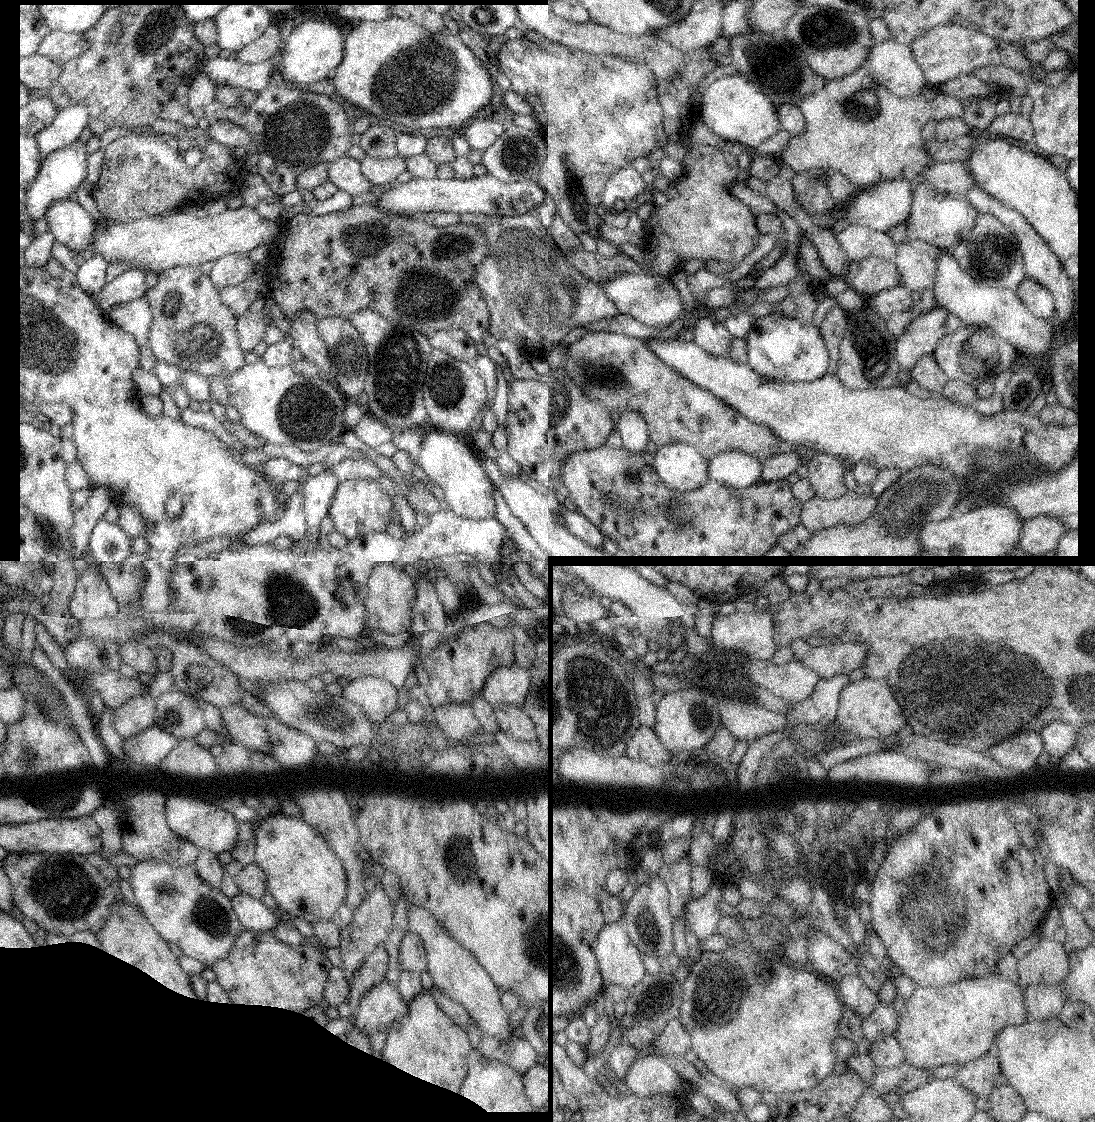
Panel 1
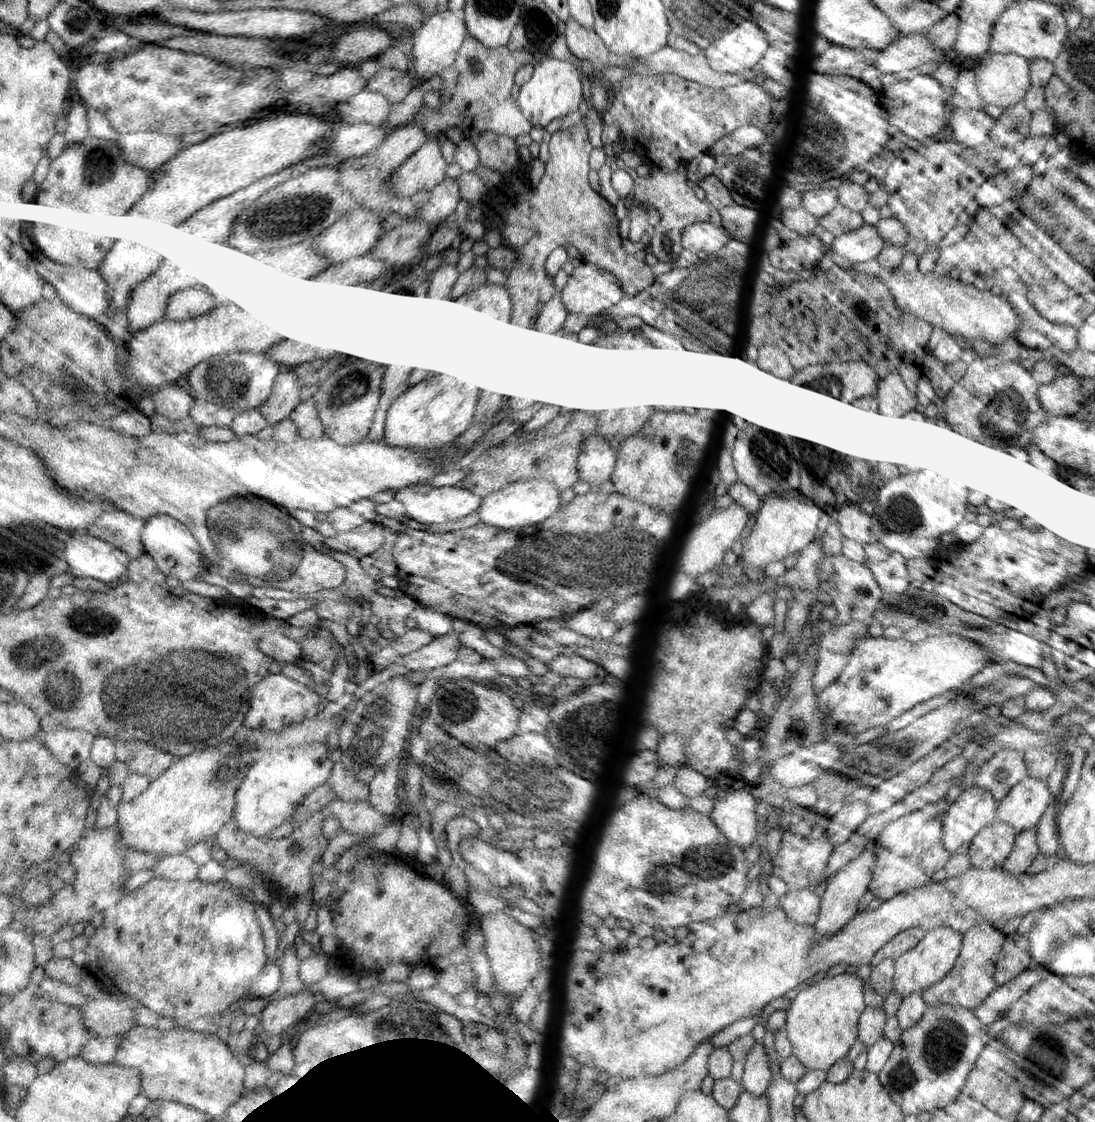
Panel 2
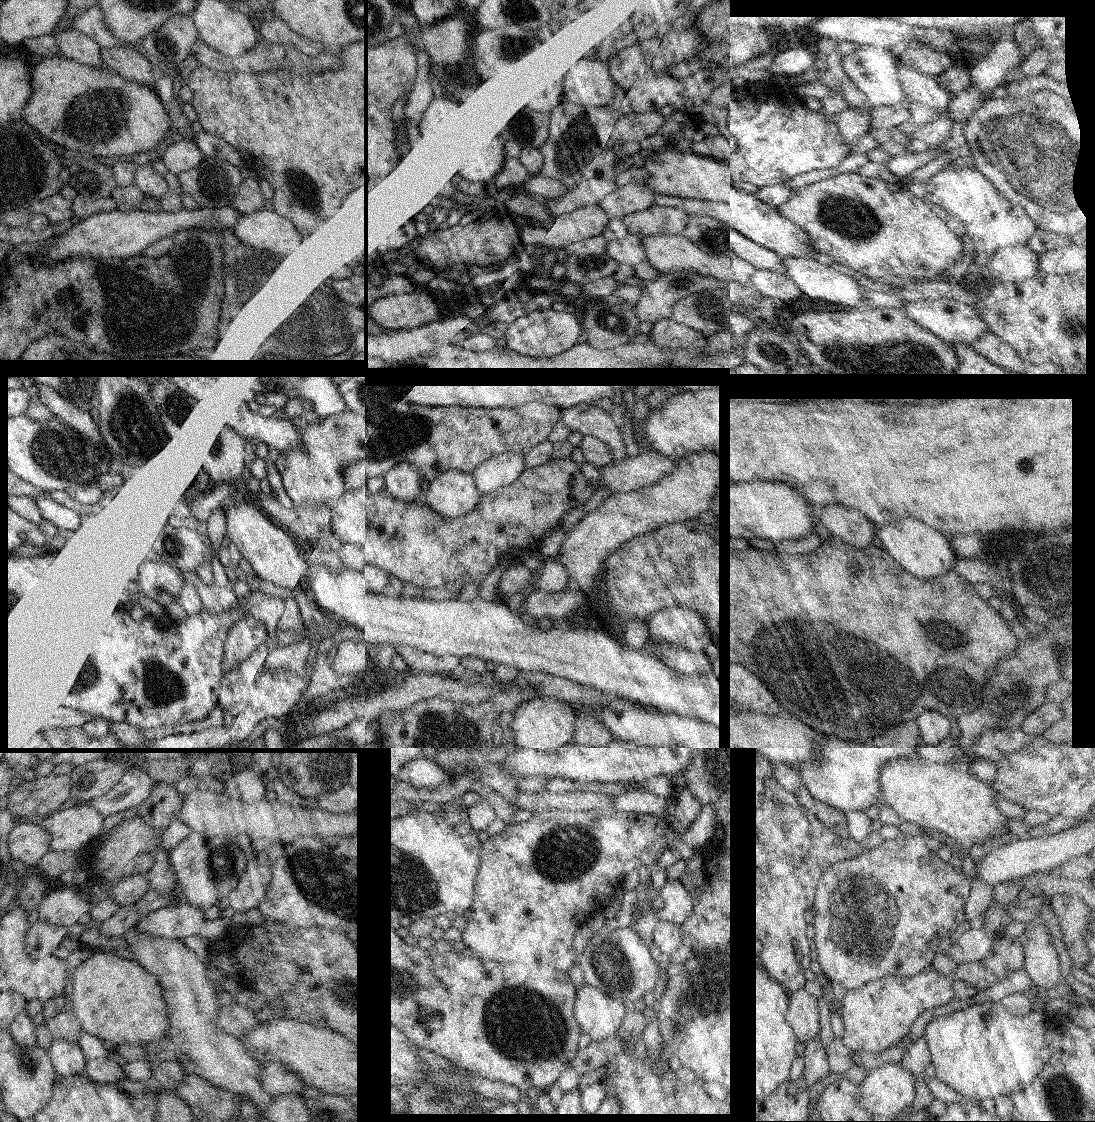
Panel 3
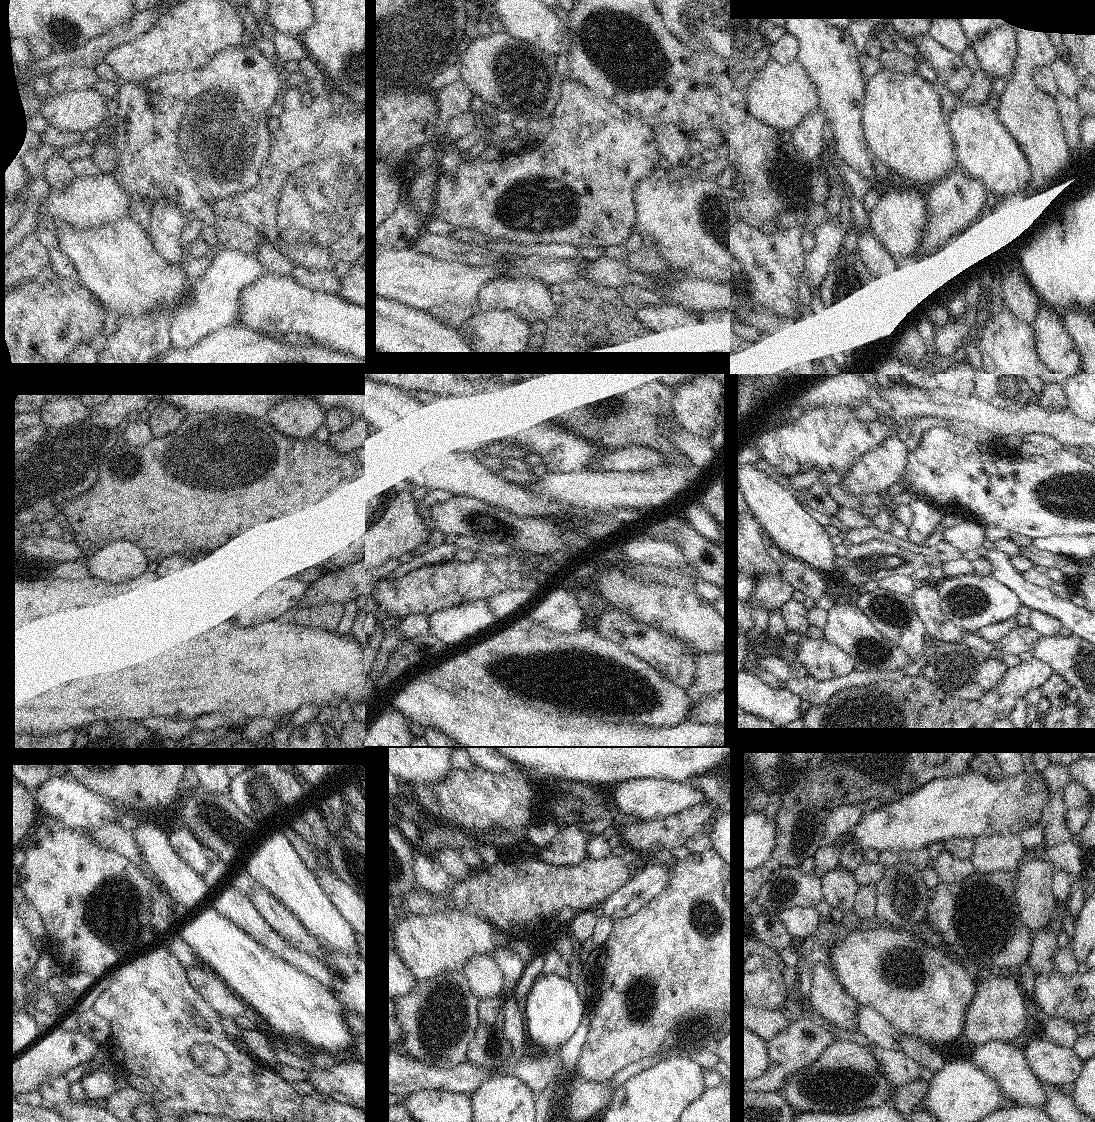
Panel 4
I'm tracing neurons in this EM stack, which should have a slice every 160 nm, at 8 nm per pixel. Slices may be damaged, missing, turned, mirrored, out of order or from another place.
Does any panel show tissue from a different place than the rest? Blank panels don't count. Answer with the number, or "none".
none

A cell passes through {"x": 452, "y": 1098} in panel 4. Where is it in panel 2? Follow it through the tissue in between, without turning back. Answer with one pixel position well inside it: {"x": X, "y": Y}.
{"x": 440, "y": 42}

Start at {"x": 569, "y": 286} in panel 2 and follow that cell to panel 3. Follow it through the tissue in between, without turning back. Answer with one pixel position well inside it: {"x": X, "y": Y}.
{"x": 408, "y": 310}

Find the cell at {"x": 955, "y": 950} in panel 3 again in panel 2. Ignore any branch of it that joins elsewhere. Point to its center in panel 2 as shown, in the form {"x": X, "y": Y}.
{"x": 106, "y": 1019}

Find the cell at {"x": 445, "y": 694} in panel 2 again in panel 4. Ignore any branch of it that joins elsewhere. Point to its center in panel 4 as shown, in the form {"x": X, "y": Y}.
{"x": 499, "y": 335}

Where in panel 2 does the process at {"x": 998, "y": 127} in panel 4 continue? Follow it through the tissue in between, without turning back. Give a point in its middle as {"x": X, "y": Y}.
{"x": 936, "y": 953}

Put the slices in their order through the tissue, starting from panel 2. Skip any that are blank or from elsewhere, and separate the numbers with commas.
2, 1, 3, 4

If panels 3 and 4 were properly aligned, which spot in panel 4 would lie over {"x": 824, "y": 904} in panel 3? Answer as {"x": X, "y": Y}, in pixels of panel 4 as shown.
{"x": 263, "y": 142}

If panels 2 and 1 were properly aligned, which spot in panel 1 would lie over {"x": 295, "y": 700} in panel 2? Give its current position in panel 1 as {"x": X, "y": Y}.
{"x": 852, "y": 706}

